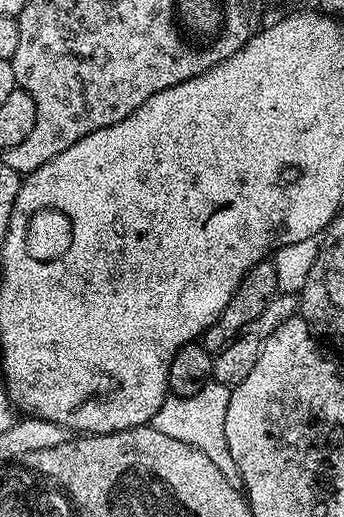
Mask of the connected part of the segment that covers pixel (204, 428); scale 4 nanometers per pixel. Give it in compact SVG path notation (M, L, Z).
M209 380L208 384L189 397L168 396L162 407L158 407L158 415L154 415L150 424L162 431L162 435L178 439L178 443L190 443L190 447L198 447L198 451L202 451L202 455L208 456L210 463L214 463L214 467L222 471L226 483L230 483L230 487L240 489L242 482L238 463L234 455L230 455L230 447L226 443L226 407L230 407L231 394L232 389L229 386Z

